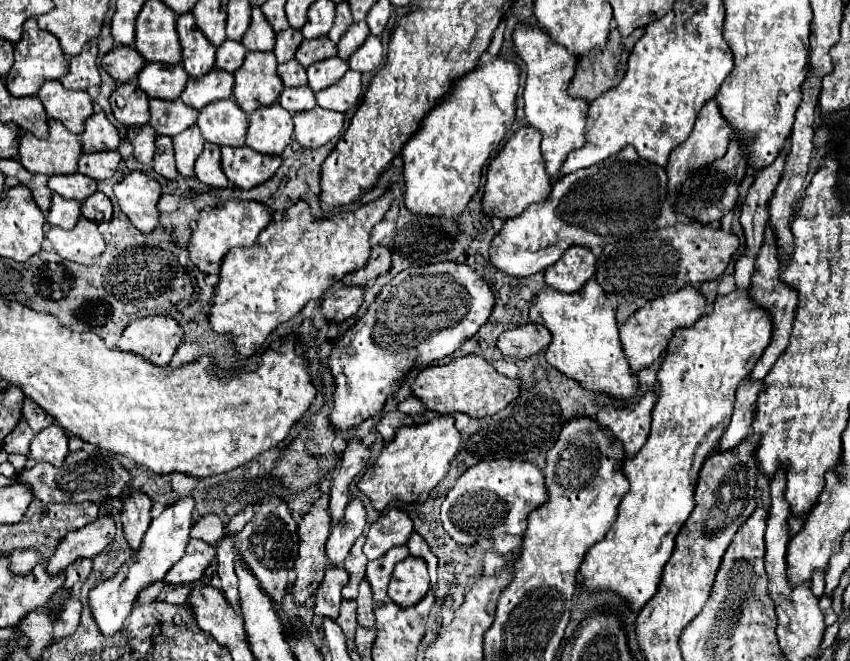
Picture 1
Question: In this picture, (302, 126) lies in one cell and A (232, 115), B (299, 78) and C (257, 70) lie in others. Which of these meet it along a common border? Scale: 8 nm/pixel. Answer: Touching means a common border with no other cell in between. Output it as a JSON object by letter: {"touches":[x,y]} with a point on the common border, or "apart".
{"A":"apart","B":"apart","C":"apart"}

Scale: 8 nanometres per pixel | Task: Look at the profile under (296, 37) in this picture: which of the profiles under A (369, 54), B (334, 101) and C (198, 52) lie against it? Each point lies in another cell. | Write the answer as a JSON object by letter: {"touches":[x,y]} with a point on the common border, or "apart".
{"A":"apart","B":"apart","C":"apart"}

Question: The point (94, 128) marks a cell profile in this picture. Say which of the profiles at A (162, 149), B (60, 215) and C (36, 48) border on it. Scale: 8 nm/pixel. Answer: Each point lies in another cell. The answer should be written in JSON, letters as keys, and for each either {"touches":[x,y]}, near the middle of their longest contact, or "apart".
{"A":"apart","B":"apart","C":"apart"}

